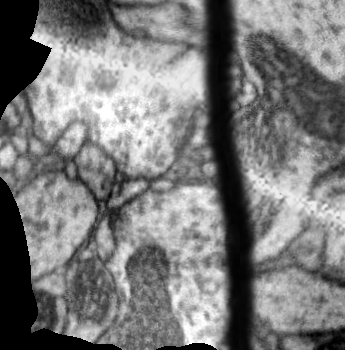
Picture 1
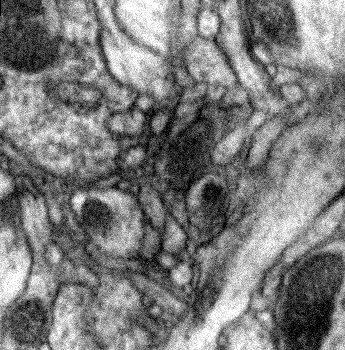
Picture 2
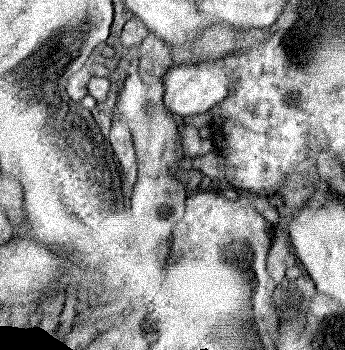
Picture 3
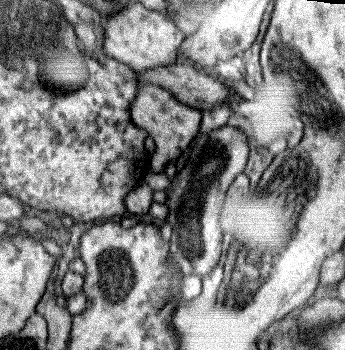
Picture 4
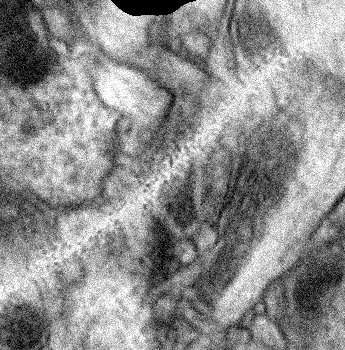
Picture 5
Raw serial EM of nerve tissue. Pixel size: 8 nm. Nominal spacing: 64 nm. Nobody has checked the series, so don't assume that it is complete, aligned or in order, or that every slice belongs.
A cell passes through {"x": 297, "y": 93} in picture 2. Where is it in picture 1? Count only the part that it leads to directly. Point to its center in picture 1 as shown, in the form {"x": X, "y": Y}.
{"x": 247, "y": 96}

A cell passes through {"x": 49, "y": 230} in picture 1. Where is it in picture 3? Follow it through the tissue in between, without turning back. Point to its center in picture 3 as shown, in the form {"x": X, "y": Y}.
{"x": 338, "y": 246}

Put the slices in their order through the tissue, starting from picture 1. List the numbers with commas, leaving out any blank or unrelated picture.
1, 3, 4, 5, 2

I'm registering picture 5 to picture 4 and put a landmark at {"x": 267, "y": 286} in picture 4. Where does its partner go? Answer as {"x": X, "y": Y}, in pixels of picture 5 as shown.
{"x": 261, "y": 248}

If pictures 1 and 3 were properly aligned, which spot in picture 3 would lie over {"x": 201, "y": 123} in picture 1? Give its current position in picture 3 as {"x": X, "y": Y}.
{"x": 206, "y": 135}

